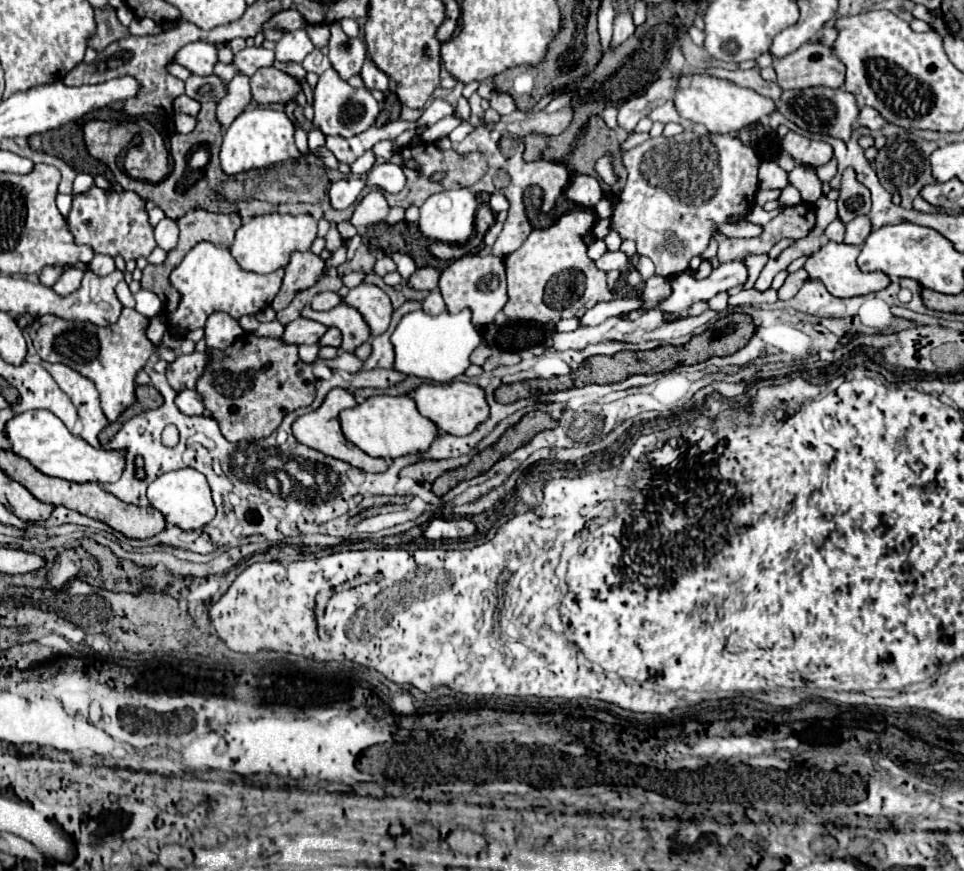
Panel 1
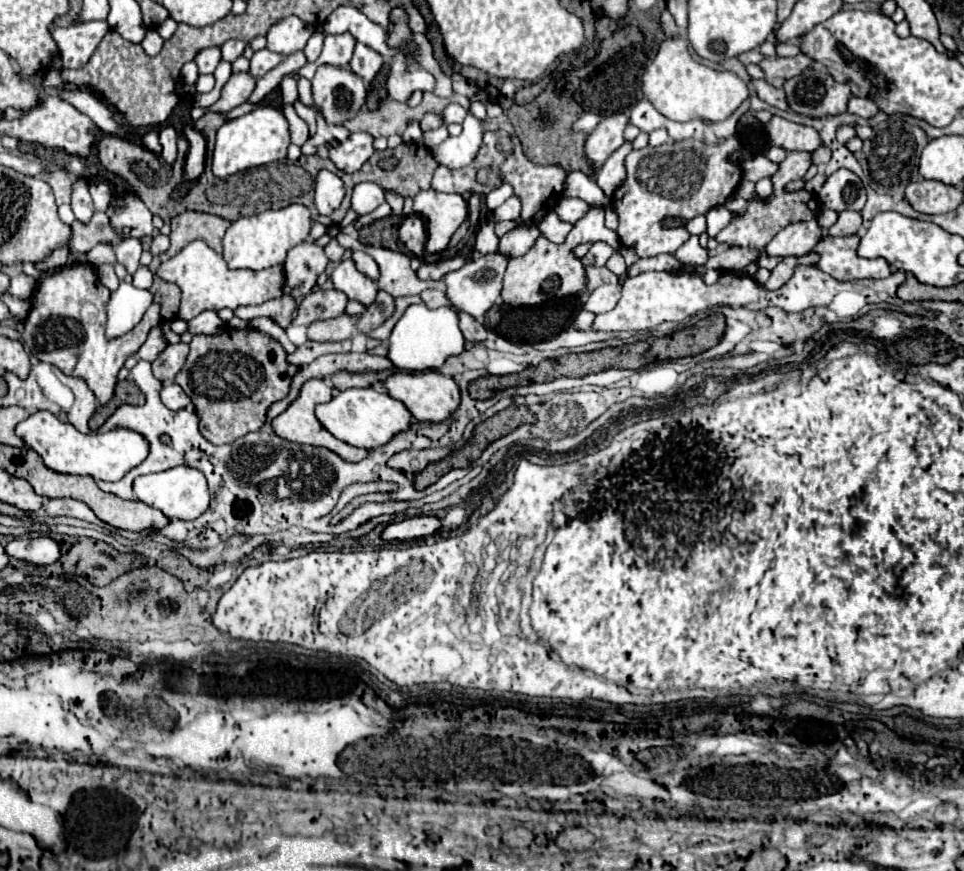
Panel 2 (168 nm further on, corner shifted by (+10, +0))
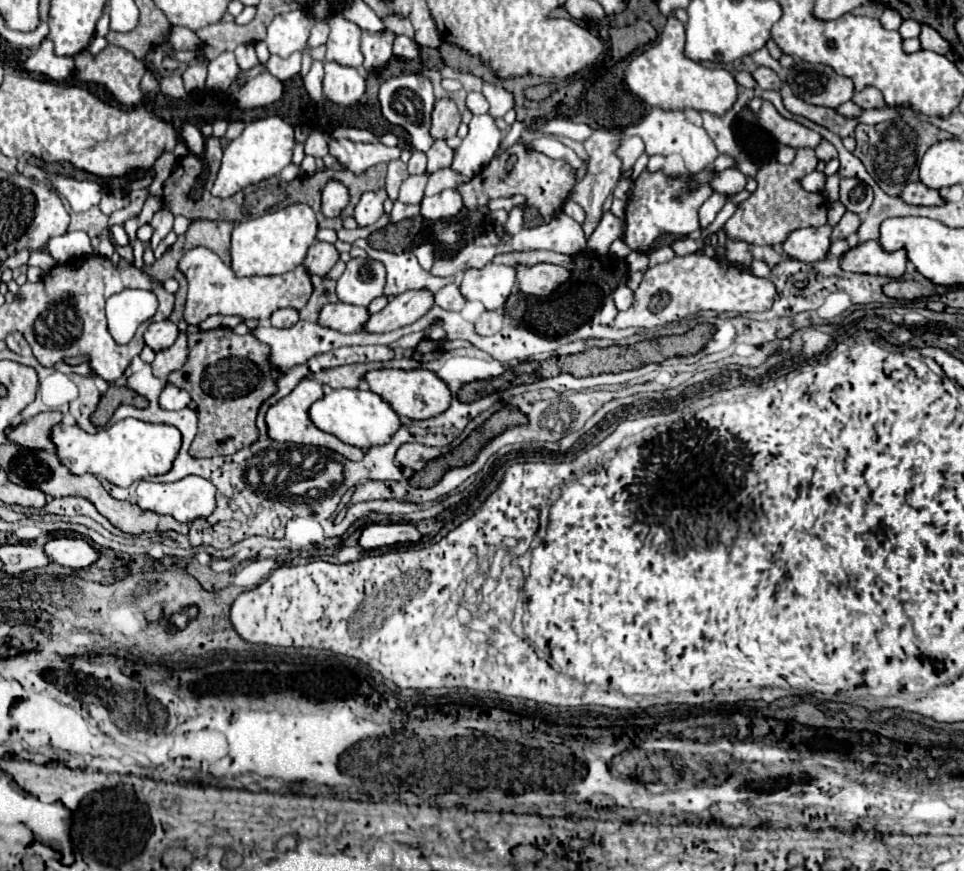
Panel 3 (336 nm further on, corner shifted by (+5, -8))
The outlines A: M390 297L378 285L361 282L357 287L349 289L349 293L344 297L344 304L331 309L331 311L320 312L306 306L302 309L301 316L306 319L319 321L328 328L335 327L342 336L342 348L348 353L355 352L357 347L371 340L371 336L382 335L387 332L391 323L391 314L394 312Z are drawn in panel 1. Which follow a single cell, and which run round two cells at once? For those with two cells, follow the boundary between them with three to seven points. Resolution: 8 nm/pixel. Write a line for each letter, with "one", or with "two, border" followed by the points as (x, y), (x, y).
A: two, border (344, 304), (350, 304), (358, 311), (372, 335)

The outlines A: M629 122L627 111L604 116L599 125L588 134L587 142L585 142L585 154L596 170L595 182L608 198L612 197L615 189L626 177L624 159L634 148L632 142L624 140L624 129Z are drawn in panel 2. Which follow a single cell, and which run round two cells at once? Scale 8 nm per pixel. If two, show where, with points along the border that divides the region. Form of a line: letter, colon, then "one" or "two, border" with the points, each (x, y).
A: two, border (624, 140), (604, 161), (597, 172)

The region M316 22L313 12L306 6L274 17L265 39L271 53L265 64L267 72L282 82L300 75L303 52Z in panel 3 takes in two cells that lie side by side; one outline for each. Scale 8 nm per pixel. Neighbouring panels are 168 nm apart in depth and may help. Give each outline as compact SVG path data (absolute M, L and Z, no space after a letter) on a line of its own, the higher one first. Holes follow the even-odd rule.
M306 6L274 17L267 27L265 39L269 52L283 58L296 51L305 52L316 22L313 12Z
M296 51L285 58L271 54L265 67L267 72L274 75L279 81L286 82L294 76L300 75L302 57L303 51Z

